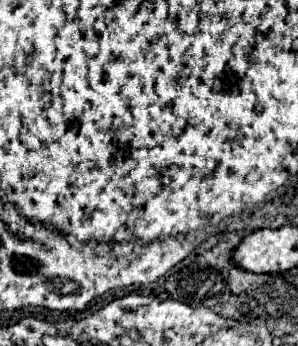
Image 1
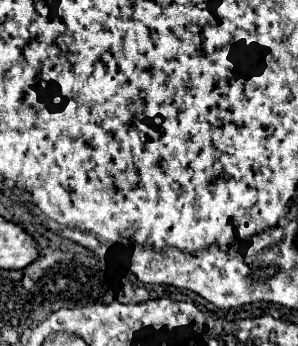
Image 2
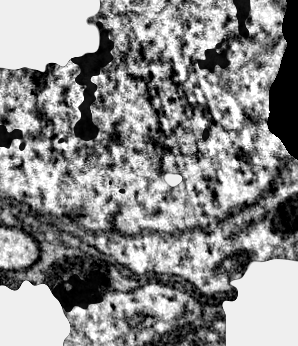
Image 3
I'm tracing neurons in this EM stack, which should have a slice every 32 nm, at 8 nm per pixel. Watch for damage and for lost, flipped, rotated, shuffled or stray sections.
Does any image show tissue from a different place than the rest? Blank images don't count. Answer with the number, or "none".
none

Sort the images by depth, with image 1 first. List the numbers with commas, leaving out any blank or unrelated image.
1, 3, 2

